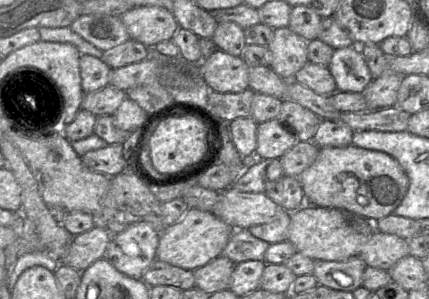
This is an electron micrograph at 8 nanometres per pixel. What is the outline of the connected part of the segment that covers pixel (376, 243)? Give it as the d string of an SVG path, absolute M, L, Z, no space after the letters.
M374 230L358 254L367 266L386 271L407 255L409 248L406 240L378 230Z

